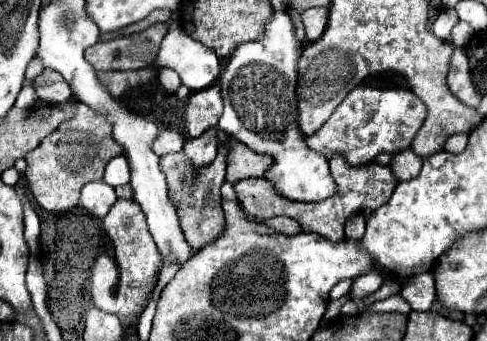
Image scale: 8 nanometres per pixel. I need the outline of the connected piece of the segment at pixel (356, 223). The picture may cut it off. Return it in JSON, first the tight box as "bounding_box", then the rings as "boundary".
{"bounding_box":[346,215,366,239],"boundary":[[[352,215],[348,219],[348,223],[346,223],[346,235],[350,239],[362,239],[364,229],[366,229],[366,223],[364,223],[364,217],[362,215]]]}

